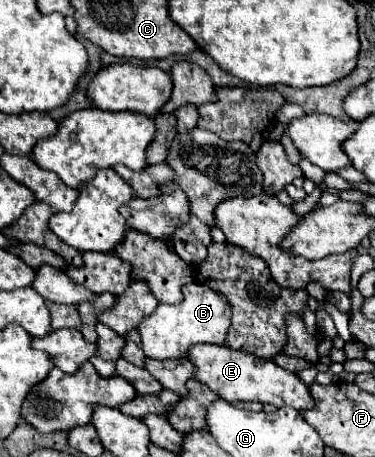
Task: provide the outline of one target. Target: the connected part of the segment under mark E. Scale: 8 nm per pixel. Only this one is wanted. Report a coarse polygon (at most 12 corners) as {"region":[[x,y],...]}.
{"region":[[192,345],[194,379],[228,403],[314,407],[308,385],[270,359]]}

